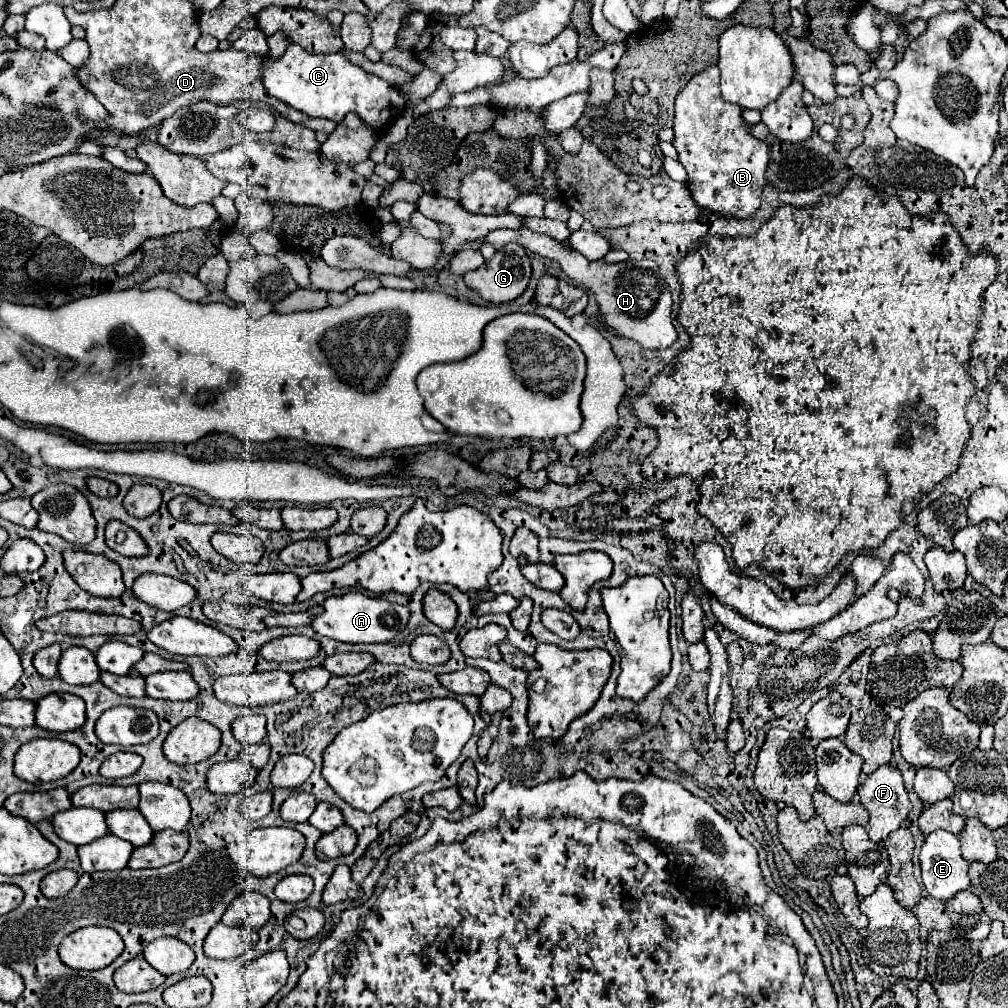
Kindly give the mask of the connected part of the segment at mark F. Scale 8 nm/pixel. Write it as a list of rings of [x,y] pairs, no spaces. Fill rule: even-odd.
[[[890,762],[890,764],[882,764],[876,772],[868,774],[862,778],[860,786],[858,786],[858,796],[860,796],[860,802],[862,806],[870,812],[870,822],[868,822],[868,834],[870,834],[870,840],[874,842],[884,842],[886,836],[900,828],[900,824],[904,822],[904,818],[910,814],[912,810],[912,804],[910,804],[910,798],[908,798],[908,792],[904,788],[904,778],[902,778],[902,772]]]

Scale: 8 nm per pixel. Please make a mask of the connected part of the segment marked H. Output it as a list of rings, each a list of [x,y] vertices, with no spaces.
[[[528,228],[496,230],[496,232],[490,232],[484,238],[484,242],[492,244],[496,250],[504,248],[508,242],[516,242],[534,254],[540,254],[540,256],[550,258],[552,262],[558,262],[558,266],[566,272],[566,276],[574,284],[584,286],[596,294],[596,302],[600,306],[600,314],[602,314],[606,326],[616,330],[616,334],[620,334],[622,338],[630,338],[648,350],[668,348],[676,342],[678,334],[676,334],[676,330],[672,326],[672,318],[670,318],[672,294],[660,282],[658,272],[656,272],[656,264],[652,260],[638,260],[638,262],[626,260],[620,264],[608,264],[604,260],[590,262],[580,252],[570,250],[564,244],[560,244],[544,234],[538,234],[534,230],[528,230]]]

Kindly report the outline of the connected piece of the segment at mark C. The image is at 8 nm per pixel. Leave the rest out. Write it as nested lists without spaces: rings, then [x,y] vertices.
[[[290,44],[284,56],[264,62],[262,80],[270,96],[314,118],[340,122],[348,112],[356,112],[372,128],[384,128],[404,110],[404,100],[394,86],[348,62],[342,52],[310,54],[298,44]]]

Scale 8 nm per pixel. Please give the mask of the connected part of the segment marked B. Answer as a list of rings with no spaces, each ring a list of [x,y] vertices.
[[[716,64],[698,72],[686,88],[676,98],[676,118],[674,118],[674,146],[678,150],[680,162],[688,172],[688,188],[702,208],[708,208],[722,216],[748,218],[760,206],[760,194],[766,186],[766,168],[768,168],[768,146],[754,138],[748,130],[748,124],[742,118],[742,110],[736,104],[722,100],[720,94],[720,70]]]

